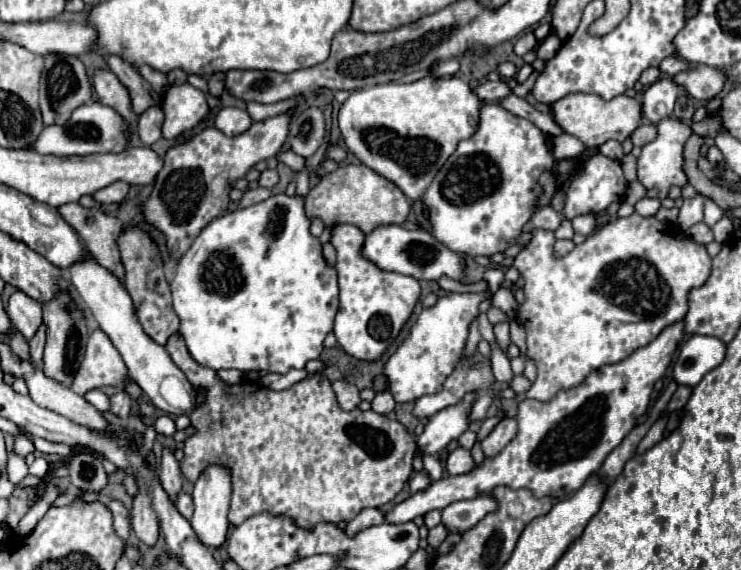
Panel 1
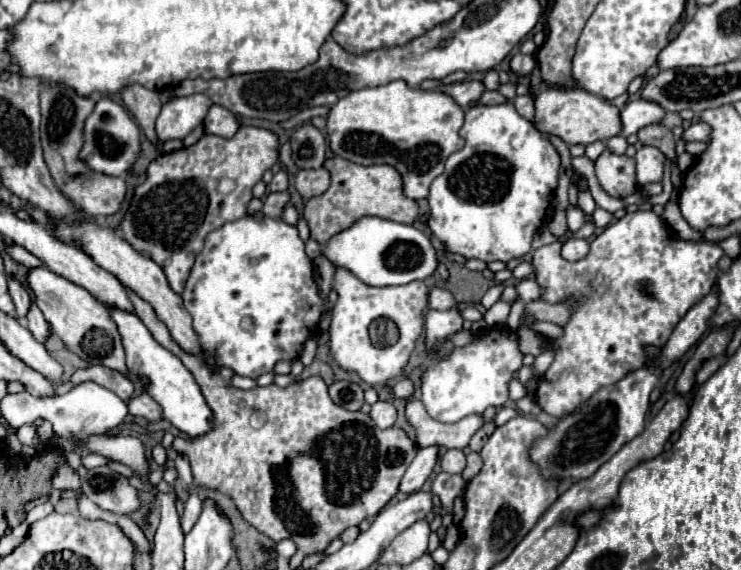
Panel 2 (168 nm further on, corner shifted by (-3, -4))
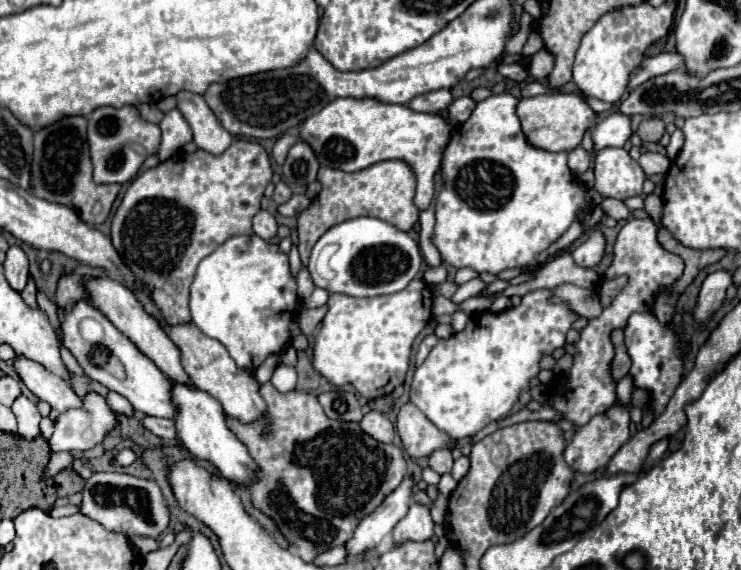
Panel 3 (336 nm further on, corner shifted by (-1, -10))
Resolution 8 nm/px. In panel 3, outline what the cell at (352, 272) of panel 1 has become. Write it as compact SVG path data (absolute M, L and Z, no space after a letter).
M415 278L409 288L393 296L353 298L335 292L327 304L329 312L313 344L313 368L335 386L353 384L365 398L379 398L401 386L409 370L411 346L431 318L431 288Z

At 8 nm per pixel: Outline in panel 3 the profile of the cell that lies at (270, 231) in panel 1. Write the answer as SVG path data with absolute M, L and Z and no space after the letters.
M257 234L253 236L231 236L215 252L203 258L197 266L195 280L191 284L191 322L209 338L219 340L237 366L253 374L271 354L283 354L291 344L291 322L299 312L297 282L289 268L289 254L281 252L277 244L271 244Z

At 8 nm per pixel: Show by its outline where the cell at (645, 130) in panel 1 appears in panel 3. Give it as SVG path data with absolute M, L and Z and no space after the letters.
M649 118L649 120L641 122L637 134L643 142L659 142L661 136L665 134L665 124L659 118Z

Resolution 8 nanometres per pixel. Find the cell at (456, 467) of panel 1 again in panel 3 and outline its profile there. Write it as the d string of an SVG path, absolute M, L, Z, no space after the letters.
M441 448L429 456L429 468L433 468L437 474L447 474L453 468L453 456L451 450Z

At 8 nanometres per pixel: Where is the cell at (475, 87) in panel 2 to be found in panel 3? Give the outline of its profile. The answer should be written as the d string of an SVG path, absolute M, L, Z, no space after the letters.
M435 90L435 92L427 92L427 94L421 94L417 98L413 98L409 102L409 106L415 110L415 112L441 112L441 110L447 110L449 104L453 102L453 94L449 90Z

